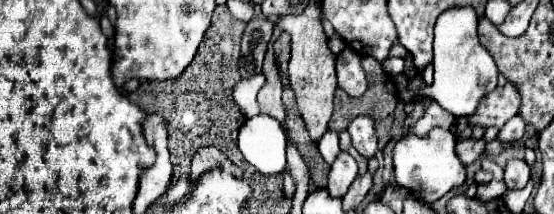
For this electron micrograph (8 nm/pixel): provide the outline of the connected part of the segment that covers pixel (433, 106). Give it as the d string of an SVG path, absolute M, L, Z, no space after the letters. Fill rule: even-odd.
M432 100L430 106L426 108L424 116L412 126L412 130L416 130L416 134L426 134L426 132L428 132L430 128L434 128L434 126L450 128L454 120L456 120L456 118L454 118L448 110L444 110L436 100Z

